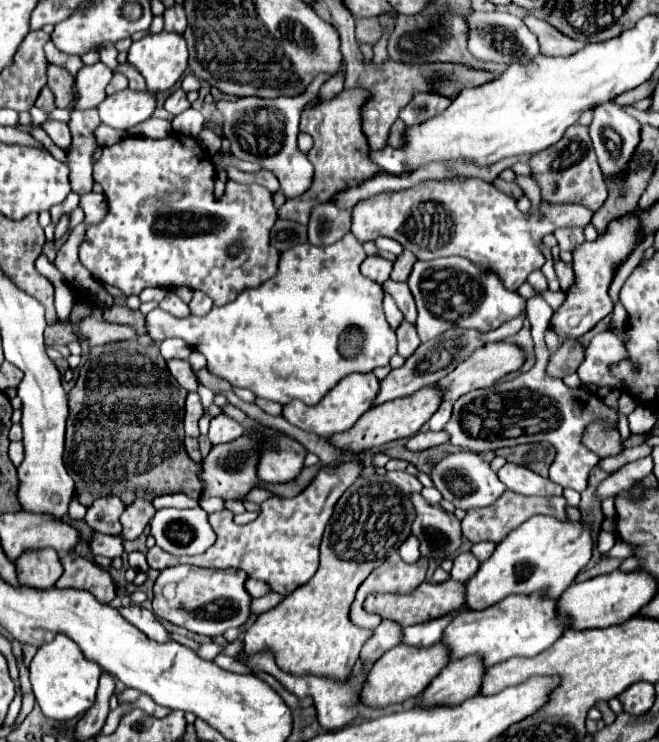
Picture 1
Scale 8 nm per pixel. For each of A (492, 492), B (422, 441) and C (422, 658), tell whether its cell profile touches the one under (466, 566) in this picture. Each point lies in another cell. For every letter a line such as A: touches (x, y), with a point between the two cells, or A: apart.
A: apart
B: apart
C: apart

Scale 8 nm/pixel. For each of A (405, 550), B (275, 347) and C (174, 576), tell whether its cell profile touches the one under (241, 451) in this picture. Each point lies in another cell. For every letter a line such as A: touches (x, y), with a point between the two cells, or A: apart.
A: apart
B: apart
C: apart

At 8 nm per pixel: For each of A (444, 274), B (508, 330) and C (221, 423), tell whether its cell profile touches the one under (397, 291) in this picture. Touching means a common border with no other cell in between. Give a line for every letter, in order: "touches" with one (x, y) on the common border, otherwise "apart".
A: touches (414, 301)
B: apart
C: apart

